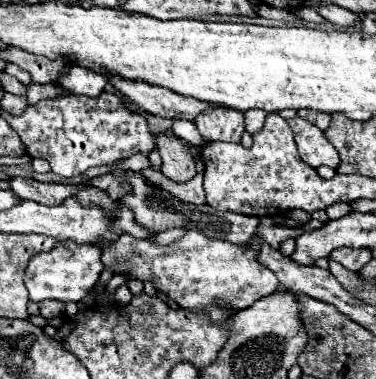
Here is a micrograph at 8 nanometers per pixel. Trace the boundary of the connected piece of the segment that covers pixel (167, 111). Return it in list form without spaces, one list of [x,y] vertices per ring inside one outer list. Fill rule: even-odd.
[[[109,75],[107,79],[111,85],[115,85],[119,91],[123,91],[133,103],[137,103],[139,107],[143,107],[147,113],[153,113],[153,115],[193,121],[205,109],[219,107],[215,103],[211,105],[211,103],[203,103],[199,99],[191,99],[185,95],[175,95],[173,91],[167,91],[163,87],[155,87],[149,83],[139,83],[139,81],[131,83],[131,81],[119,79],[115,75]]]

